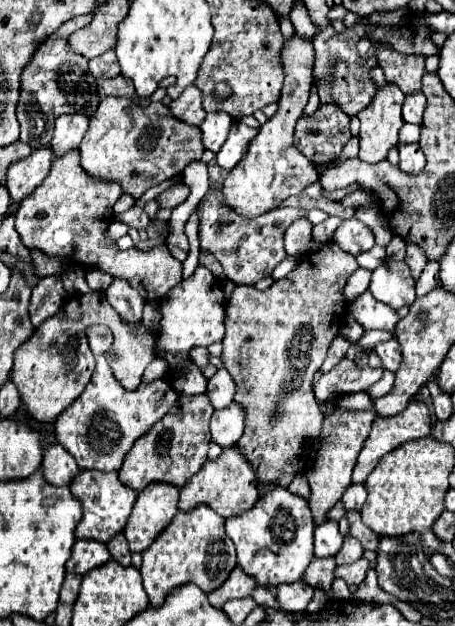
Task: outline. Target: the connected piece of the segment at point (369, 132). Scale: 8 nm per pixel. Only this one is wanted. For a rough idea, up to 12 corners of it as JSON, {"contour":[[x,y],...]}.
{"contour":[[379,87],[357,117],[359,159],[379,163],[397,147],[405,95]]}

